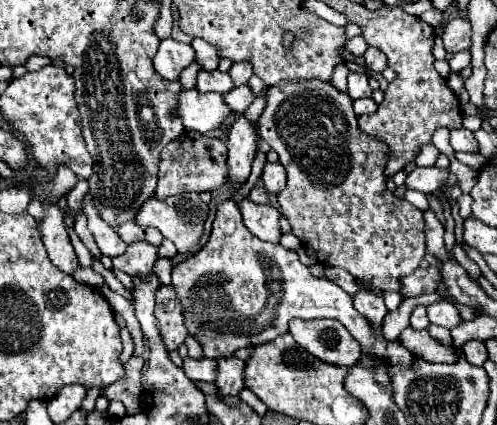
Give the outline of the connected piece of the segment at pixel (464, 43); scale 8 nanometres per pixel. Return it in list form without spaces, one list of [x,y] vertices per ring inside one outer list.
[[[454,18],[446,24],[446,32],[442,36],[446,52],[462,52],[470,50],[470,38],[472,38],[472,24],[468,18]]]

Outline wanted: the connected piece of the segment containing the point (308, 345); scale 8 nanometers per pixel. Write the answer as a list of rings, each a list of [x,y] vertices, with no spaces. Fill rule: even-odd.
[[[292,320],[290,334],[302,348],[324,362],[354,366],[362,356],[360,342],[336,320]]]

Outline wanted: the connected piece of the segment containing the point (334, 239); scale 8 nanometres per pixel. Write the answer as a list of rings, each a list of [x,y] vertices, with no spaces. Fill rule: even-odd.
[[[316,78],[310,80],[282,80],[276,86],[268,88],[268,102],[266,108],[258,120],[260,126],[260,136],[272,146],[272,150],[278,152],[280,156],[280,164],[286,168],[288,172],[288,184],[286,188],[278,194],[278,206],[280,212],[290,220],[292,224],[292,232],[300,238],[300,242],[308,248],[312,248],[316,252],[316,258],[322,266],[340,266],[344,270],[348,270],[352,276],[364,280],[366,284],[372,284],[374,288],[380,288],[384,292],[400,292],[402,290],[402,278],[408,276],[410,272],[414,272],[422,258],[424,258],[424,212],[418,210],[416,206],[412,206],[410,202],[394,196],[392,192],[388,192],[386,188],[386,164],[388,164],[388,146],[384,146],[384,142],[380,142],[376,136],[364,134],[358,128],[358,118],[352,110],[352,98],[348,96],[348,92],[340,92],[338,88],[334,88],[330,82],[322,82]]]

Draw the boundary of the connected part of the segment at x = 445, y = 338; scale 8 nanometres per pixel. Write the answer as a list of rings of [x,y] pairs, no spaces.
[[[430,324],[430,326],[428,326],[428,332],[430,332],[430,334],[432,334],[440,344],[444,344],[444,346],[448,346],[448,348],[454,348],[452,336],[450,336],[450,332],[448,332],[446,328],[440,328],[440,326]]]

